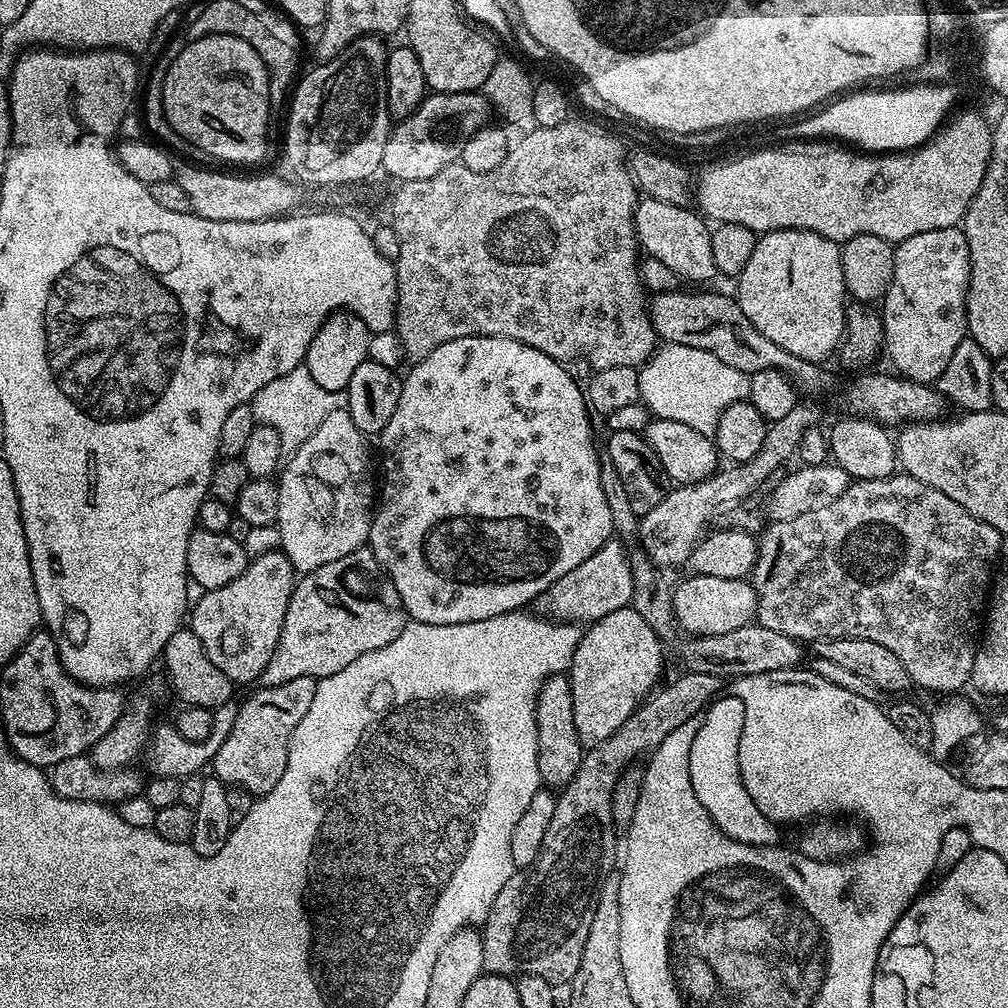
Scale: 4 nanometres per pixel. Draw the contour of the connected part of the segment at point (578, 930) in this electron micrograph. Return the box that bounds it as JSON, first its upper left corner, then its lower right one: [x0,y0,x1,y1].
[482,671,721,986]

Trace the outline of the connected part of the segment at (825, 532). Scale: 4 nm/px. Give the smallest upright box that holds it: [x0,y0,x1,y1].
[750,474,1002,694]

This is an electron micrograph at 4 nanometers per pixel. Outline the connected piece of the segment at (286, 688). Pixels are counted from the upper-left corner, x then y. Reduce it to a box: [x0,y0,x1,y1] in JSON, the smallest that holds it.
[210,677,317,797]

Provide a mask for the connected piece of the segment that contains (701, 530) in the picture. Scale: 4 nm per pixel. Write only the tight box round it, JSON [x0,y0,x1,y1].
[638,402,817,569]

